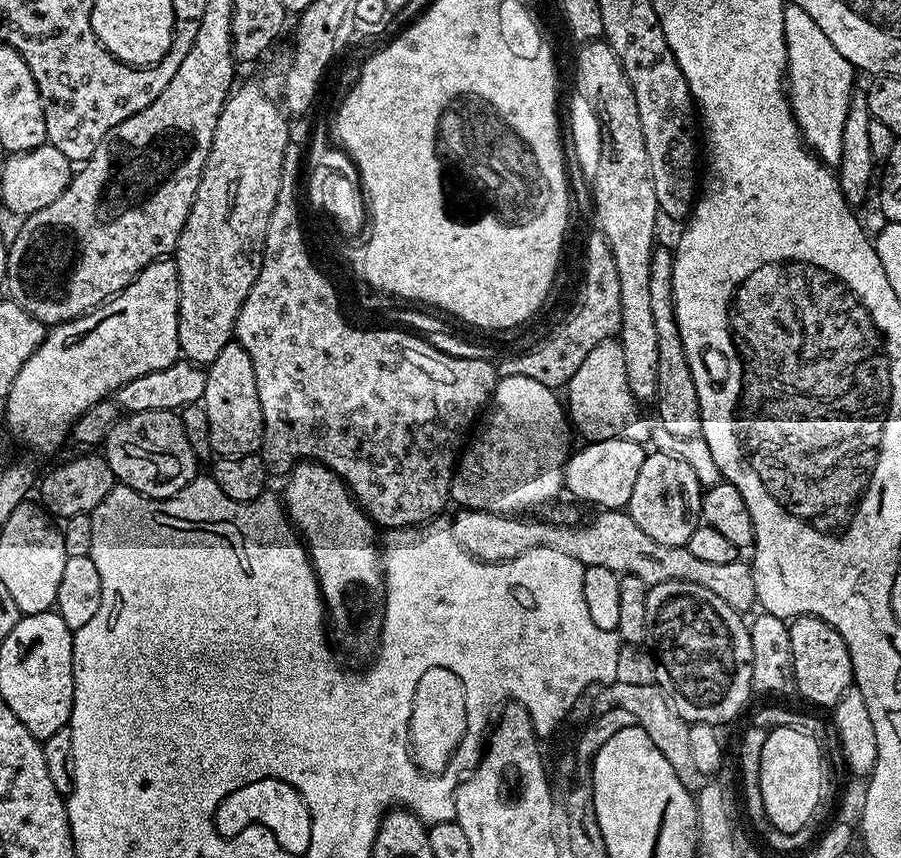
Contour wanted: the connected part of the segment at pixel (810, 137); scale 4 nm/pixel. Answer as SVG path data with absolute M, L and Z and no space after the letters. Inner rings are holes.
M789 3L784 9L784 33L788 43L788 71L786 73L786 95L789 104L792 105L792 115L796 117L796 125L800 127L800 134L804 138L804 143L829 166L836 166L842 158L842 130L845 125L847 110L851 104L854 85L852 85L852 75L854 69L838 50L834 50L834 45L830 43L830 38L822 34L818 22L802 10L802 6L794 6Z

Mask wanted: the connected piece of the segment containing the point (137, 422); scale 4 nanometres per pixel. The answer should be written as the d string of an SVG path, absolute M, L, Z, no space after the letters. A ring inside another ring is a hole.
M150 410L125 415L117 420L116 425L110 430L110 434L104 439L102 455L123 487L133 488L136 492L141 492L143 496L148 496L152 500L165 500L178 494L198 475L198 469L196 469L198 457L194 454L190 442L186 442L186 430L182 430L182 422L176 412Z

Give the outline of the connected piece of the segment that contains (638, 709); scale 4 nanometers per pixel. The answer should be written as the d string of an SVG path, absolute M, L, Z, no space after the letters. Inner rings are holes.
M613 680L612 683L603 685L595 694L604 704L617 704L618 710L627 710L629 714L634 714L636 723L646 734L650 734L650 742L662 750L666 757L666 762L674 766L674 774L678 777L678 782L686 786L686 790L693 794L700 791L702 785L706 782L706 777L698 770L693 756L690 754L690 730L688 721L682 719L678 710L668 700L668 695L660 689L660 685L647 684L646 686L633 686L626 682Z

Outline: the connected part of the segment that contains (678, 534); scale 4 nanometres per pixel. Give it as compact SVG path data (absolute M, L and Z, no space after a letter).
M652 450L644 457L642 471L638 473L634 494L630 494L626 511L644 533L654 538L654 542L683 548L690 542L690 534L694 534L701 523L701 499L702 489L698 478L694 478L694 470L690 470L682 458Z

